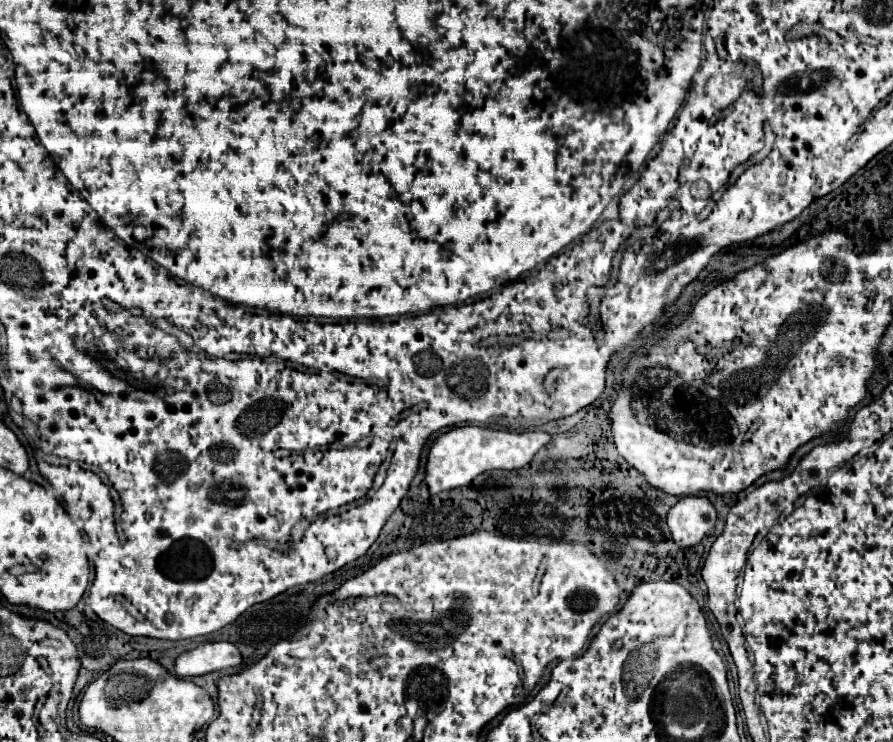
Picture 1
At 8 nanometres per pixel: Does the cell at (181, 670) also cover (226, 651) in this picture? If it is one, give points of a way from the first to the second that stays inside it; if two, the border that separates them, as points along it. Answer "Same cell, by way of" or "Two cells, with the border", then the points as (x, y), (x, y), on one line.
Same cell, by way of (203, 657)

